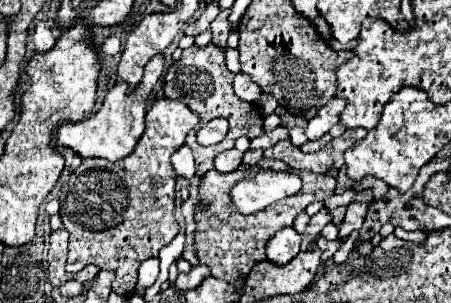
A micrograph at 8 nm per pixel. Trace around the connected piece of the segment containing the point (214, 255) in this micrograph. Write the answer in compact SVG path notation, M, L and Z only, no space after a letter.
M240 167L226 175L218 173L218 171L208 171L202 177L200 197L202 197L202 203L206 205L206 211L196 209L196 253L198 253L200 263L208 265L214 277L224 279L224 281L234 281L234 279L246 277L256 263L266 259L264 245L268 243L270 237L274 237L282 227L292 227L294 219L298 217L300 211L306 209L308 203L312 203L316 199L324 201L326 197L330 197L334 193L334 187L336 187L334 177L318 175L312 171L296 171L296 173L302 179L302 185L310 185L308 189L304 187L298 195L286 197L286 199L266 207L264 211L252 213L252 215L240 215L238 211L230 209L230 187L238 179L250 177L252 175L250 167Z

